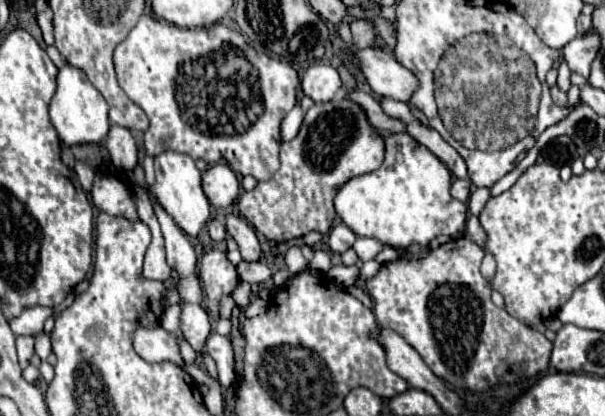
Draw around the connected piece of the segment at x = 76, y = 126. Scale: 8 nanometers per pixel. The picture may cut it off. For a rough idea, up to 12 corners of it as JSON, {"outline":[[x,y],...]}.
{"outline":[[65,65],[49,115],[63,147],[101,143],[107,101]]}

